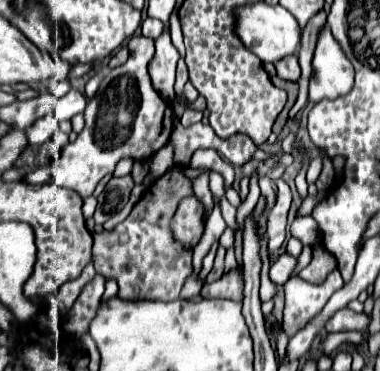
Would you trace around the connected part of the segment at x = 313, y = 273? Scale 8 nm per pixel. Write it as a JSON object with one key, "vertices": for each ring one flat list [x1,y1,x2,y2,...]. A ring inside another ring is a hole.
{"vertices":[[314,243,314,257,310,265,304,267,298,275,310,283,322,283,328,277,328,273,332,273,332,269,336,267,338,263,332,257,332,253,328,253,328,249,324,249,320,243]]}

